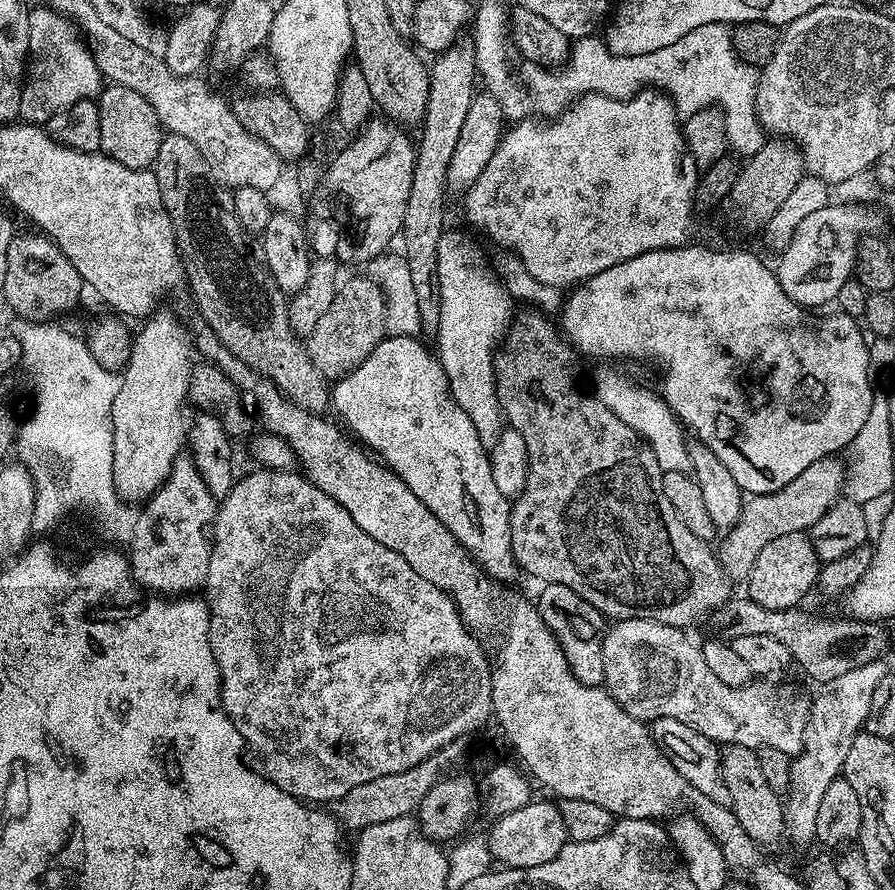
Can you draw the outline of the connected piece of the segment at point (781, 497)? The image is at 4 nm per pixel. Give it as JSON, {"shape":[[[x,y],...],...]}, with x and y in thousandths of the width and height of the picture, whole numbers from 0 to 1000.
{"shape":[[[924,512],[909,524],[901,524],[887,542],[878,542],[874,551],[851,555],[850,557],[836,557],[830,563],[828,580],[817,594],[811,598],[809,608],[802,611],[802,624],[809,644],[819,654],[835,653],[838,640],[842,640],[842,631],[847,621],[851,619],[856,609],[865,604],[874,604],[874,600],[887,600],[888,598],[902,599],[931,571],[935,562],[940,561],[945,548],[945,521],[934,512]]]}

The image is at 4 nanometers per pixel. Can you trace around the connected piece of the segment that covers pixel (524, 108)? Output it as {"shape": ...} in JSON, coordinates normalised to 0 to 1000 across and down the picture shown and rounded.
{"shape":[[[550,9],[545,13],[545,49],[535,51],[534,76],[535,93],[542,94],[544,104],[552,109],[559,119],[561,128],[569,136],[580,137],[596,128],[602,128],[608,133],[620,133],[635,122],[635,118],[648,111],[649,108],[659,104],[668,104],[670,108],[686,109],[696,112],[708,108],[718,99],[734,99],[747,107],[755,120],[756,127],[770,130],[784,121],[800,119],[809,126],[809,140],[811,142],[811,155],[815,167],[828,176],[841,175],[847,169],[851,169],[856,149],[849,136],[845,133],[845,91],[846,78],[839,72],[831,72],[823,65],[819,55],[817,35],[807,27],[793,27],[789,31],[771,34],[763,43],[758,43],[752,51],[742,52],[740,56],[727,57],[720,62],[686,63],[678,49],[669,39],[663,38],[645,44],[638,51],[634,69],[621,75],[590,74],[585,81],[585,99],[577,90],[568,90],[568,54],[565,48],[565,13],[559,9]]]}

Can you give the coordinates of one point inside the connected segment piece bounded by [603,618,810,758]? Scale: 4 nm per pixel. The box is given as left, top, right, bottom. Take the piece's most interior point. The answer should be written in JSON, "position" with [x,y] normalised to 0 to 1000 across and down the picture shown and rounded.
{"position":[730,754]}

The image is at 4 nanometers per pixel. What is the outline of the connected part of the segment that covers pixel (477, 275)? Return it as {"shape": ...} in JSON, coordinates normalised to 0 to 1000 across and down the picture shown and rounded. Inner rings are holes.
{"shape":[[[498,258],[489,267],[487,320],[492,331],[492,361],[485,375],[485,391],[501,426],[501,439],[512,456],[521,461],[525,474],[530,474],[537,497],[542,501],[553,500],[559,493],[561,460],[554,445],[552,397],[574,358],[573,334],[569,333],[547,292],[541,289],[540,281],[526,274],[516,262],[505,258]]]}

